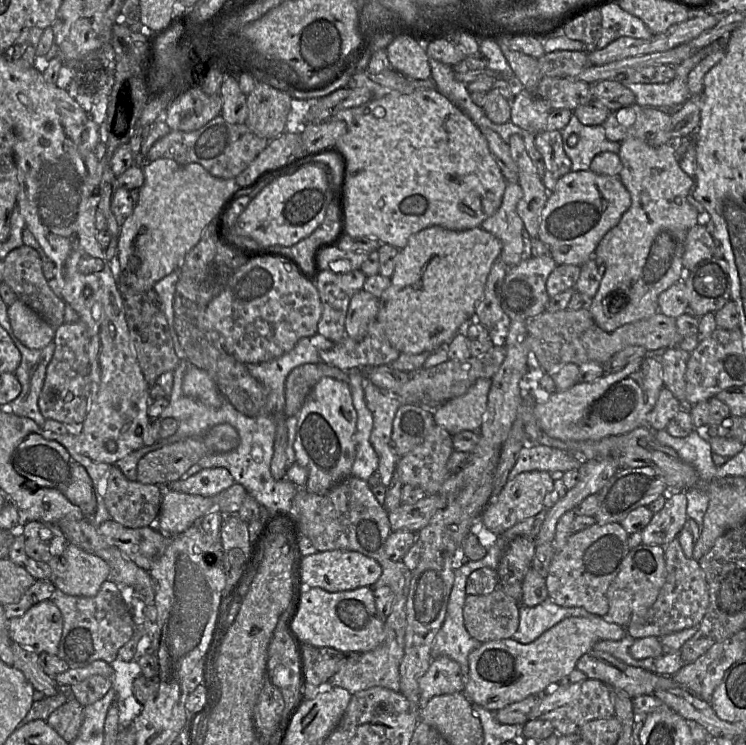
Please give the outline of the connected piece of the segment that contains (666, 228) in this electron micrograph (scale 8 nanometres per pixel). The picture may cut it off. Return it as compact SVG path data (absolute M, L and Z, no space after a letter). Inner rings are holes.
M631 137L620 142L618 156L622 163L619 177L631 195L631 205L619 223L600 240L595 250L596 263L604 265L605 272L596 295L588 305L595 323L606 332L649 318L658 312L661 293L683 279L686 272L683 256L687 234L702 219L688 201L688 195L693 193L695 179L681 169L676 159L676 150L667 145L650 146L641 139Z

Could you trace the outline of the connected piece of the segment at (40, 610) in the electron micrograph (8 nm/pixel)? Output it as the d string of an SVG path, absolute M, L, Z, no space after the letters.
M52 600L42 601L23 616L8 620L12 642L37 655L57 655L63 630L63 617Z

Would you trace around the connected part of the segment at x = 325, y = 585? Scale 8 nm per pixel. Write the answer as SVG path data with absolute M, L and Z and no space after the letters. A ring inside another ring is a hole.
M330 550L303 556L301 579L304 588L318 587L327 592L349 591L361 587L372 587L380 578L381 565L374 559L351 550Z

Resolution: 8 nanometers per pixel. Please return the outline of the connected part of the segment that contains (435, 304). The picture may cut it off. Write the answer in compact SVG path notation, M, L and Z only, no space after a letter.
M436 225L412 234L406 246L399 251L390 285L379 298L376 320L391 345L406 354L433 352L446 347L475 319L476 307L483 297L487 278L501 251L501 241L482 227L454 231Z

